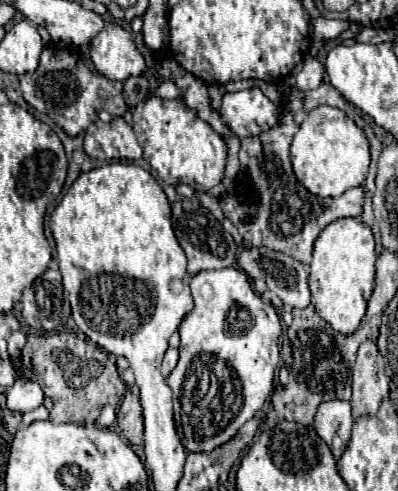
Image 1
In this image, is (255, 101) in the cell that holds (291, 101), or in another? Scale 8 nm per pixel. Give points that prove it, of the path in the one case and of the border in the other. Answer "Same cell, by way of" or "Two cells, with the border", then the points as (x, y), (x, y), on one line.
Two cells, with the border (240, 138), (257, 136), (259, 133), (274, 127), (278, 121), (275, 105), (265, 97), (261, 89), (255, 87)

